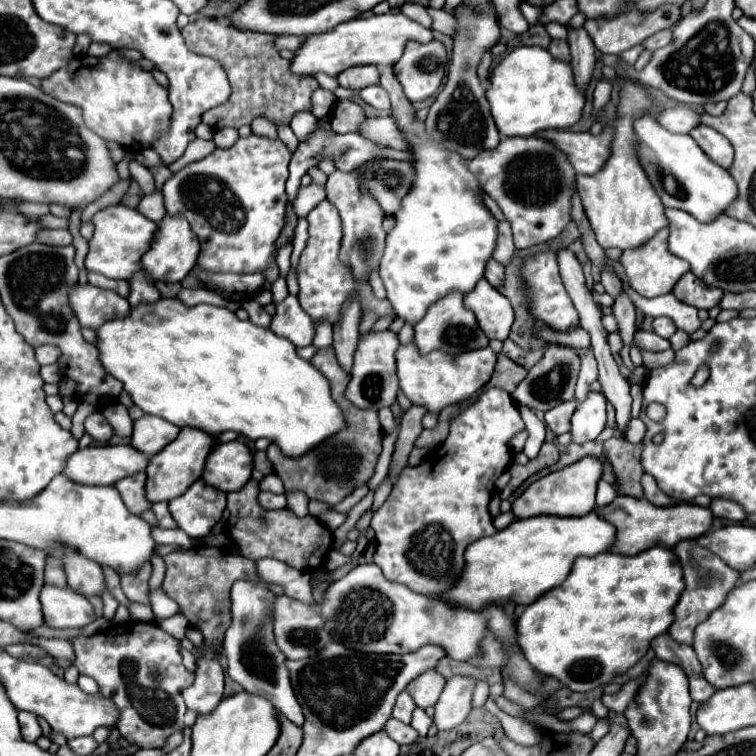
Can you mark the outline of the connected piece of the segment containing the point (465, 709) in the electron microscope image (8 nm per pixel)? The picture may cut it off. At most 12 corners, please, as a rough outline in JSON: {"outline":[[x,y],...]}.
{"outline":[[455,675],[435,705],[439,731],[461,725],[471,711],[475,679]]}

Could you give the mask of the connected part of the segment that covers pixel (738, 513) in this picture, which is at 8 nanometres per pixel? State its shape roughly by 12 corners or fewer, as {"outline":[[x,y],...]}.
{"outline":[[713,499],[715,517],[745,521],[747,513],[739,503]]}

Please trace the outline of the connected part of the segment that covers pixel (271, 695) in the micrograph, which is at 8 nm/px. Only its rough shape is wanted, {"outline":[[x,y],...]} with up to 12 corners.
{"outline":[[237,581],[229,677],[303,725],[265,581]]}

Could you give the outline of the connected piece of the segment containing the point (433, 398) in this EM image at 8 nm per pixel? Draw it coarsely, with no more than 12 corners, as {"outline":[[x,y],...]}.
{"outline":[[397,351],[401,391],[439,413],[471,399],[497,355]]}

